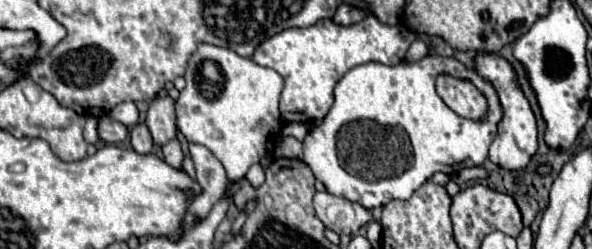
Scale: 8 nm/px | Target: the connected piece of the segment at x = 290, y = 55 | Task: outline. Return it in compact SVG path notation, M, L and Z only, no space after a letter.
M365 16L361 22L351 24L351 26L337 26L331 20L321 20L313 26L307 28L289 28L283 30L281 34L275 34L273 38L267 38L265 42L261 42L261 46L255 50L253 54L253 62L257 62L259 66L267 66L277 70L283 80L285 80L285 88L281 94L281 116L287 122L315 122L315 120L323 120L325 114L331 110L333 106L333 88L335 84L343 78L343 74L347 74L351 68L359 66L359 64L367 64L367 62L381 62L385 66L395 66L403 60L405 52L409 50L411 42L415 40L415 34L405 28L405 26L385 26L381 22L377 22L377 18L373 16Z

